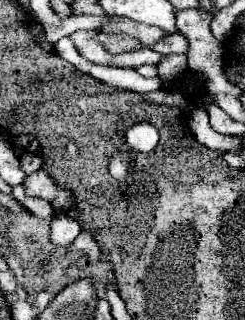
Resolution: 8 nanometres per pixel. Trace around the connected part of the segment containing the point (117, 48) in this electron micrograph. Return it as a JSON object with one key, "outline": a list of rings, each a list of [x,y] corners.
{"outline":[[[98,32],[98,42],[110,54],[124,54],[124,52],[134,52],[134,50],[144,48],[144,44],[138,38],[130,38],[128,34],[104,34],[104,32]]]}

